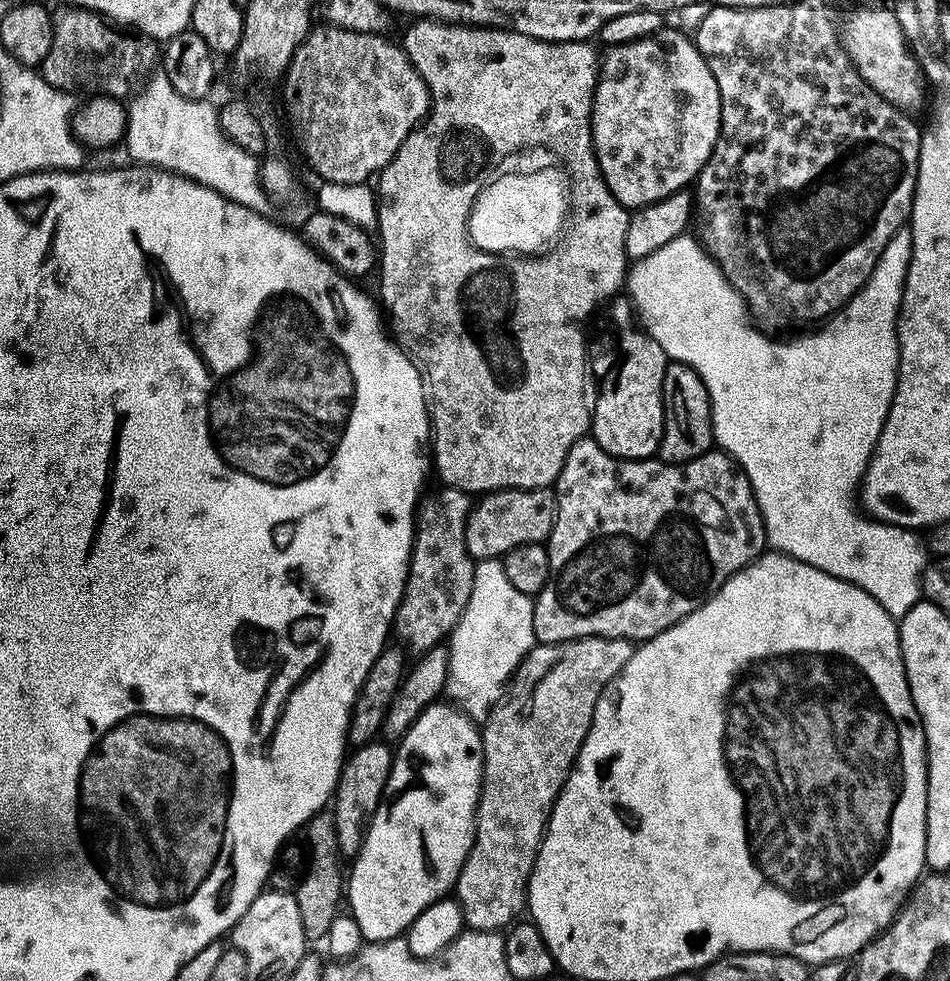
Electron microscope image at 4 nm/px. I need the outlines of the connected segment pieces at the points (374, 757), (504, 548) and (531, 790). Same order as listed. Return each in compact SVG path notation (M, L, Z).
M371 742L353 747L347 753L344 765L340 767L335 793L330 801L341 857L355 857L364 845L368 823L372 821L372 815L378 810L381 799L386 793L386 782L390 778L393 755L393 749L384 742Z
M503 488L497 492L485 492L473 503L466 522L466 550L476 562L502 558L518 546L544 544L554 530L555 521L556 493L552 488Z
M583 636L581 640L567 640L561 644L537 643L528 651L527 656L525 656L522 663L520 663L520 667L514 677L516 693L514 693L509 700L507 697L507 699L487 717L486 723L488 723L488 725L483 725L482 728L484 738L484 777L480 780L480 801L476 807L476 837L472 843L470 854L458 874L454 889L454 899L460 906L460 913L464 916L465 925L467 925L471 931L500 932L501 930L507 929L509 925L519 917L516 916L519 912L523 913L525 911L526 901L528 899L528 879L532 873L532 867L536 861L540 843L544 841L544 830L548 827L548 816L552 813L552 804L558 798L560 791L564 789L568 772L572 769L572 763L576 760L578 750L590 730L590 722L596 709L596 703L600 700L600 695L611 685L617 674L624 669L626 662L630 662L633 651L633 641L611 640L605 636Z

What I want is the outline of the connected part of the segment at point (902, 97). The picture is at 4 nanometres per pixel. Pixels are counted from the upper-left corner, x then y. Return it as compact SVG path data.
M856 8L844 20L844 25L839 25L838 36L842 41L846 54L852 59L853 66L858 70L861 78L877 92L882 99L891 104L893 108L901 109L909 114L915 113L915 108L925 107L926 81L924 69L919 59L912 57L908 49L909 37L905 36L895 11L888 8Z

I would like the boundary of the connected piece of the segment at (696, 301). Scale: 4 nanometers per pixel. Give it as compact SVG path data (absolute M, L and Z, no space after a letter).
M902 227L888 240L889 249L884 252L882 262L877 264L874 278L864 283L860 292L849 301L847 310L841 310L831 317L817 332L808 332L805 336L796 336L793 340L775 340L763 327L755 328L751 324L750 309L743 296L732 287L720 265L708 255L699 243L692 240L677 238L671 240L662 250L650 254L646 258L635 261L626 277L626 292L632 297L632 303L644 318L644 323L652 337L662 346L669 361L690 366L702 378L712 403L712 435L715 443L736 461L739 468L746 474L750 486L756 495L760 513L764 519L764 535L767 543L775 551L793 556L796 560L806 562L818 570L840 580L848 580L866 590L883 606L893 618L905 616L915 604L922 600L922 577L926 567L926 544L920 540L915 531L899 528L897 524L886 524L875 518L869 518L858 507L858 489L861 487L864 472L868 469L868 461L876 449L880 431L888 417L892 405L892 395L896 392L896 374L900 367L900 338L898 321L902 316L902 301L904 299L904 279L908 276L908 266L903 257L895 252L899 244L911 245L912 232L909 227Z

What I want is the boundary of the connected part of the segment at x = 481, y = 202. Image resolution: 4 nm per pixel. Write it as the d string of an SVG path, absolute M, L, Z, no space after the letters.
M559 167L556 168L508 172L489 184L487 181L476 195L476 200L472 203L472 213L468 215L468 239L483 252L543 253L561 235L570 212L568 177Z

